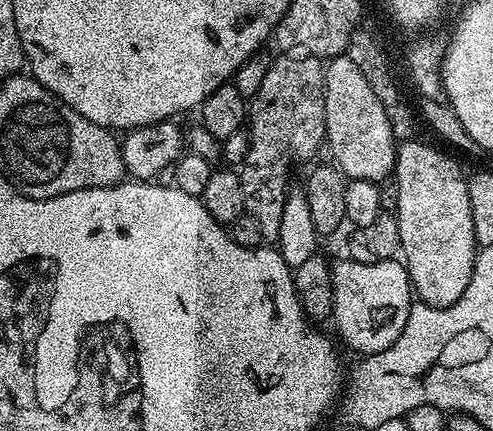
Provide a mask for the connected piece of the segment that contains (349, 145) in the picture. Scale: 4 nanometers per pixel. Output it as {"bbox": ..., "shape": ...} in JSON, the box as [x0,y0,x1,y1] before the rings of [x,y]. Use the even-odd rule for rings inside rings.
{"bbox":[324,55,398,183],"shape":[[[346,55],[333,57],[324,65],[324,98],[326,99],[326,140],[334,151],[334,164],[345,178],[354,181],[384,183],[396,167],[398,140],[392,133],[386,107],[363,77],[357,64]]]}

